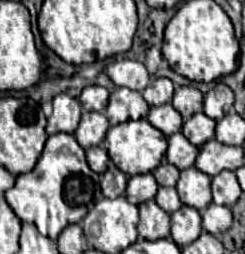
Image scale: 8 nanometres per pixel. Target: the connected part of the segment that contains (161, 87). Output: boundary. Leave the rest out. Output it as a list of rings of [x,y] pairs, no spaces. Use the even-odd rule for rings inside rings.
[[[157,78],[153,84],[149,84],[143,90],[143,98],[147,100],[149,106],[167,104],[171,96],[173,96],[173,82],[169,78]]]

